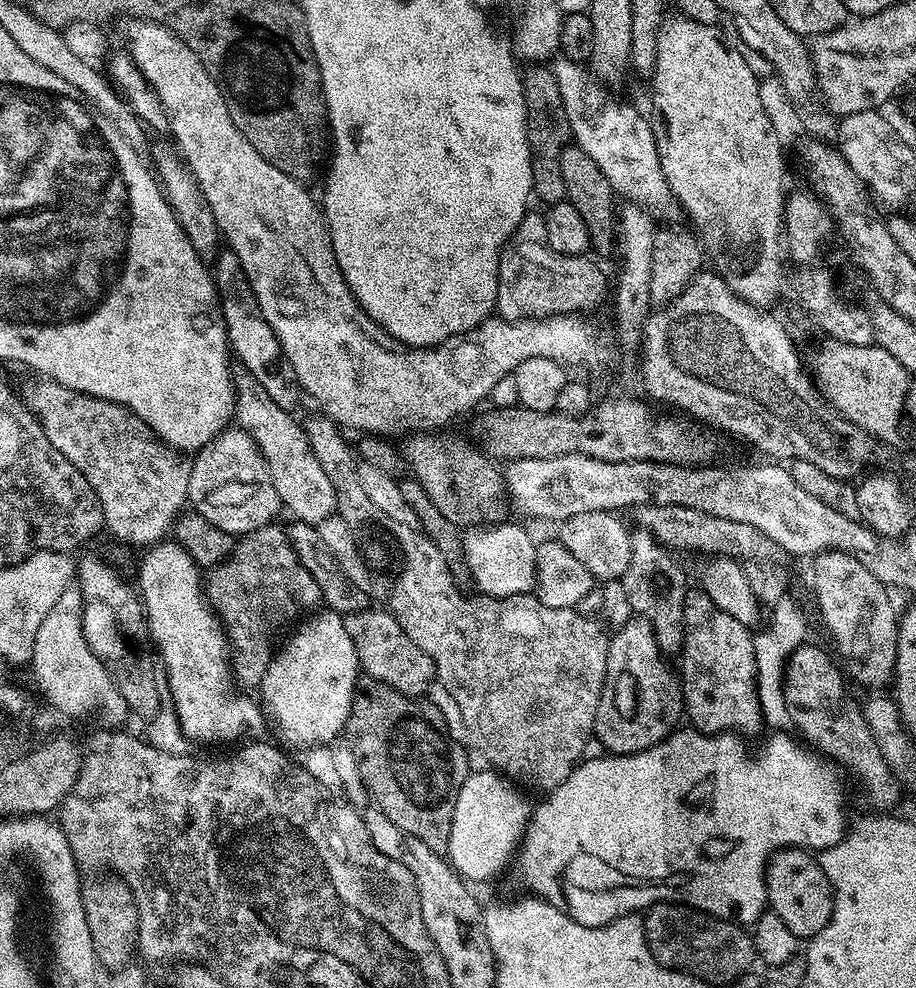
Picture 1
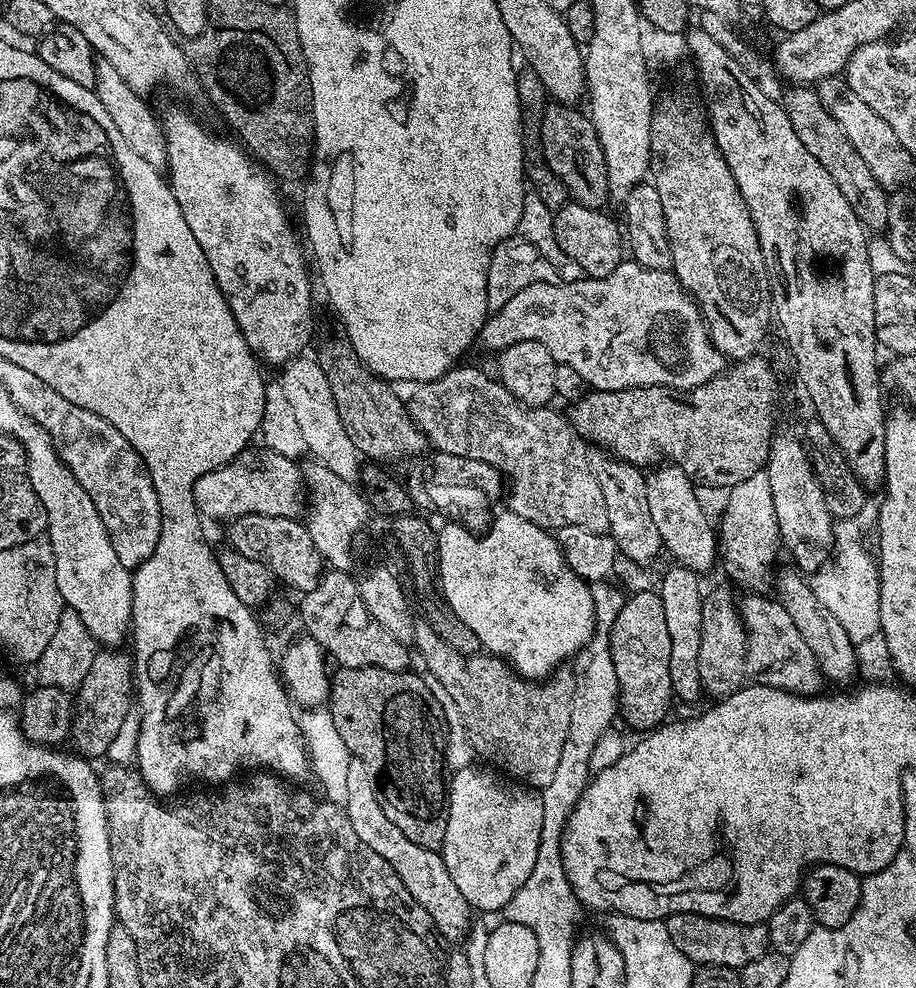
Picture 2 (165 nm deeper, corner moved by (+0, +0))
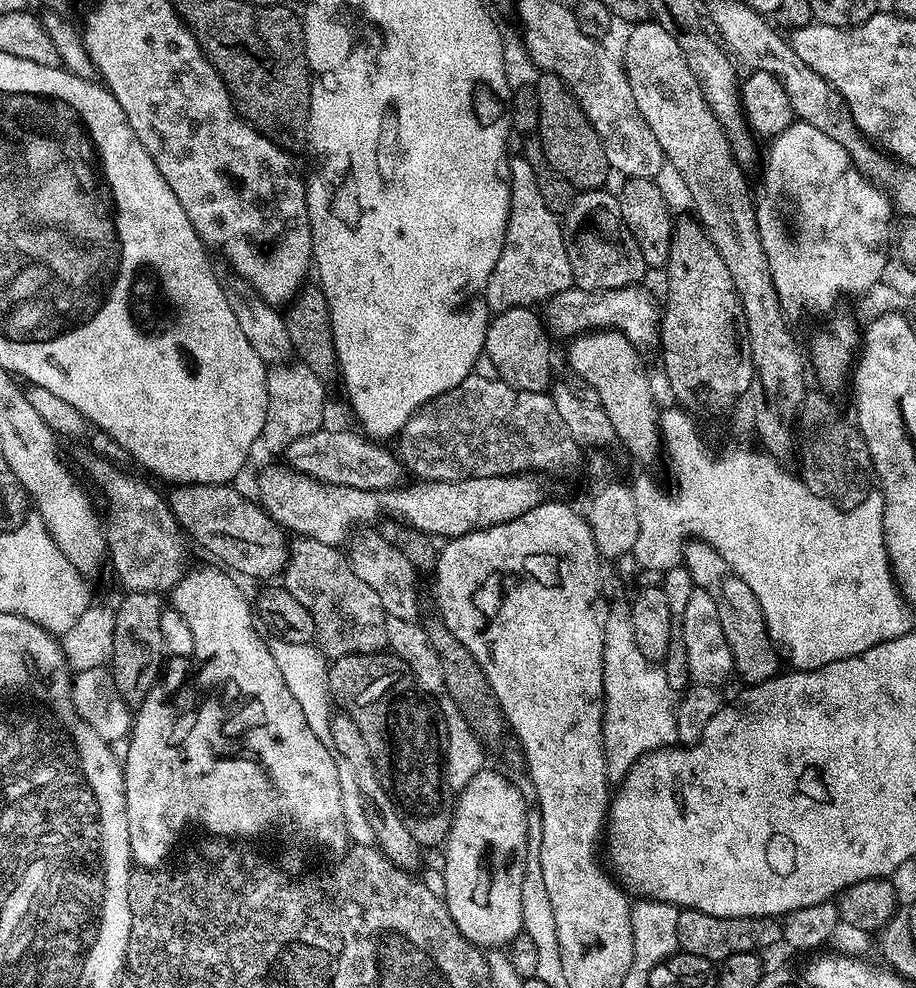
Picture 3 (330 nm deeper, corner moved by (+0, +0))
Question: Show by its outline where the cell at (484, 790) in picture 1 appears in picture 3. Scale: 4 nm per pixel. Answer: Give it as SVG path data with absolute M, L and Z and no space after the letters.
M490 768L481 769L457 796L459 798L456 798L454 804L451 830L444 843L446 858L442 874L442 896L448 908L448 916L469 944L482 950L498 950L515 943L523 933L522 878L525 877L529 849L529 805L516 785Z

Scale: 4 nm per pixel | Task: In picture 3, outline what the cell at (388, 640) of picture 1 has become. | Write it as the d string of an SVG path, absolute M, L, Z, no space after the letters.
M309 536L293 539L282 584L302 606L306 606L306 610L310 610L316 627L315 643L329 661L354 654L375 656L388 648L388 616L382 602L378 594L352 572L347 555L337 545L314 542Z

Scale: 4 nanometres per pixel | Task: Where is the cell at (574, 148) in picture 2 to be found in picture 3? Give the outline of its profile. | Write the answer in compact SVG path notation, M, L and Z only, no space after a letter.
M552 72L537 77L534 87L540 111L540 145L545 158L554 170L558 170L558 174L562 174L562 178L566 178L566 182L572 184L573 189L604 188L610 177L604 143L580 108L576 96L566 86L566 82L562 82L562 78Z

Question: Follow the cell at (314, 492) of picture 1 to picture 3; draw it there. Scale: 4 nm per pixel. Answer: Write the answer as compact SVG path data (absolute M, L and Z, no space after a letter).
M364 530L351 537L346 555L352 572L362 582L366 582L374 594L378 594L388 616L410 621L417 619L416 615L420 612L420 592L416 589L418 573L414 566L410 566L410 562L406 562L406 557L402 550L398 550L398 546L390 543L379 531Z

